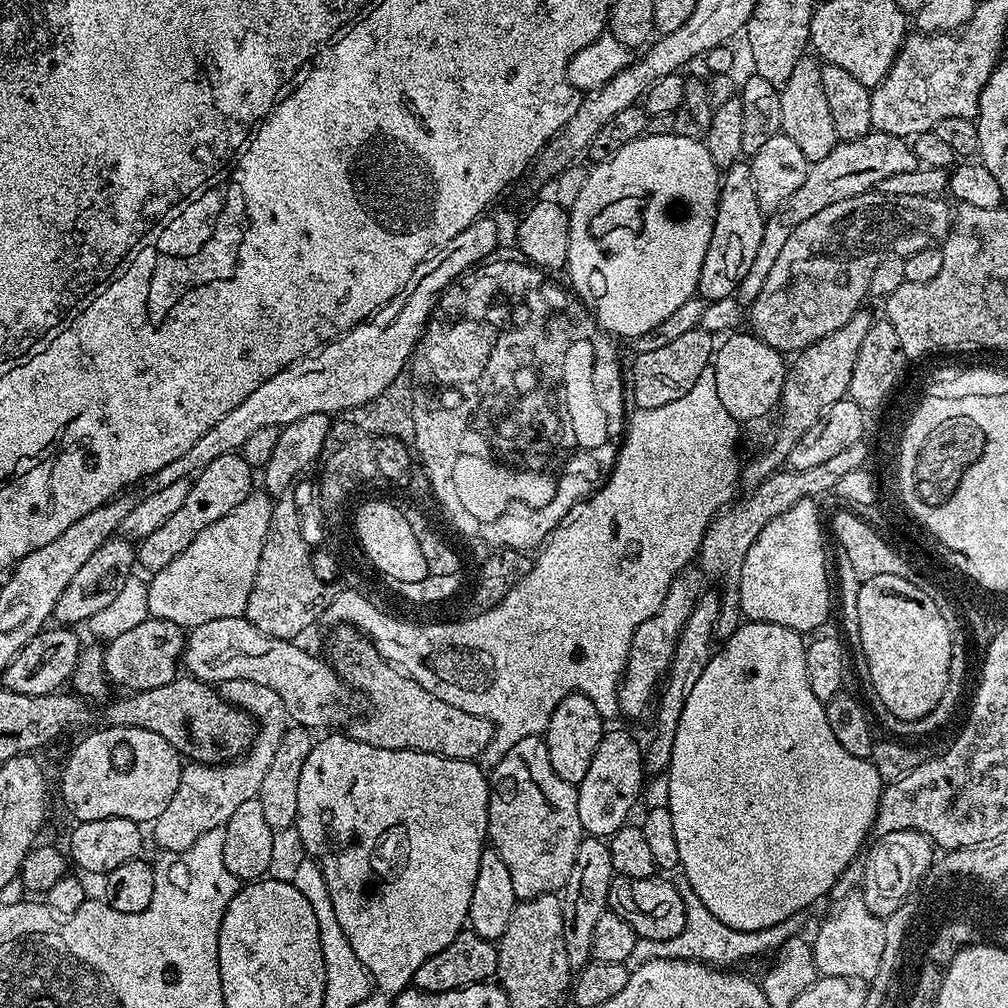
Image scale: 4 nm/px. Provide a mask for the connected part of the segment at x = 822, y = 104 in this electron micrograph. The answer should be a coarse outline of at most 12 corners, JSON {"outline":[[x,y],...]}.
{"outline":[[806,54],[782,98],[782,132],[808,161],[838,143],[821,61]]}

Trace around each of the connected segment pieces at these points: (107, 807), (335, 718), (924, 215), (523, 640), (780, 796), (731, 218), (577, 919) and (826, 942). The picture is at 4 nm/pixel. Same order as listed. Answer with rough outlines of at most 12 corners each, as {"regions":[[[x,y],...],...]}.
{"regions":[[[141,728],[78,741],[60,776],[77,821],[144,826],[178,790],[180,753]],[[244,616],[187,633],[187,675],[274,690],[301,728],[347,725],[325,659]],[[873,190],[806,218],[747,309],[795,354],[846,326],[891,244],[948,235],[935,196]],[[710,366],[482,622],[412,630],[492,769],[581,692],[620,712],[634,630],[737,495]],[[744,622],[668,763],[682,874],[734,930],[820,900],[882,781],[806,640]],[[751,163],[722,176],[696,291],[724,299],[754,266],[766,214]],[[585,835],[562,889],[566,958],[589,963],[609,911],[607,843]],[[844,896],[811,946],[820,976],[875,981],[884,920]]]}

